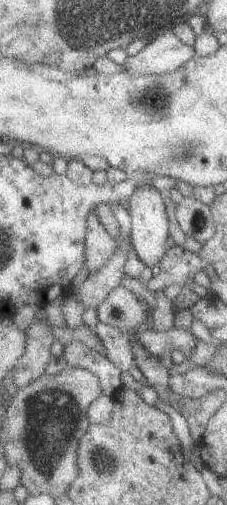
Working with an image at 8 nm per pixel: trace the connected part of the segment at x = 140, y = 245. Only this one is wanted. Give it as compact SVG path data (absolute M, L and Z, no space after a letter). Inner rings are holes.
M145 184L129 199L129 210L132 214L133 223L133 251L137 253L137 256L148 269L159 266L161 260L169 252L169 247L172 245L170 213L166 203L166 194L157 190L152 184Z

